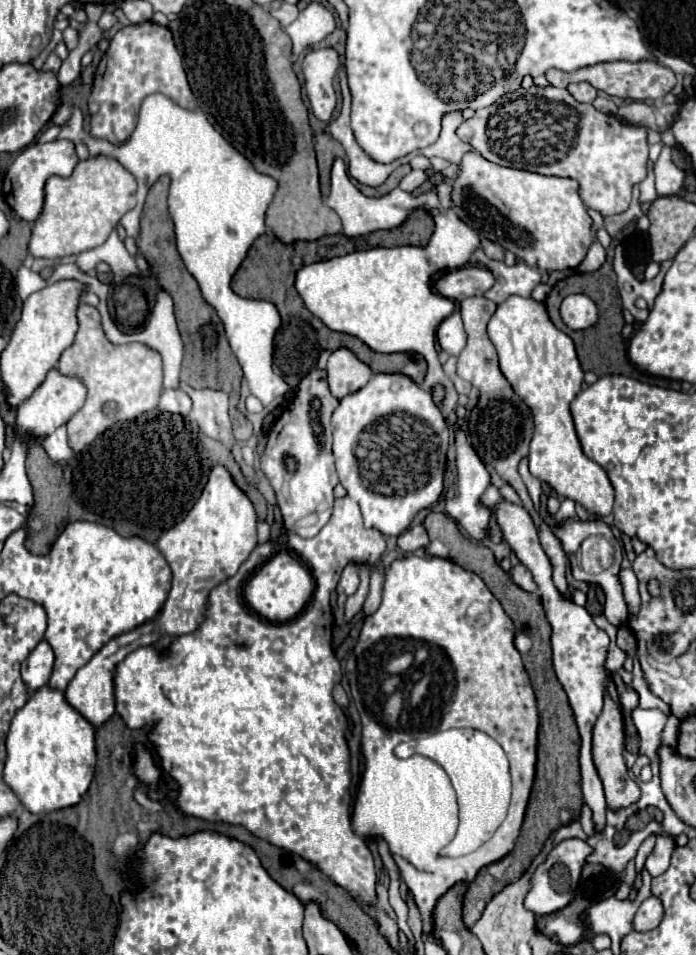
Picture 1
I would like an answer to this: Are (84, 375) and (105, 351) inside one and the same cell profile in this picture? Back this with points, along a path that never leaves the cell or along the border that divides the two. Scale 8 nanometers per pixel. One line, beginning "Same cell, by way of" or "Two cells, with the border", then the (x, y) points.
Same cell, by way of (91, 364)

